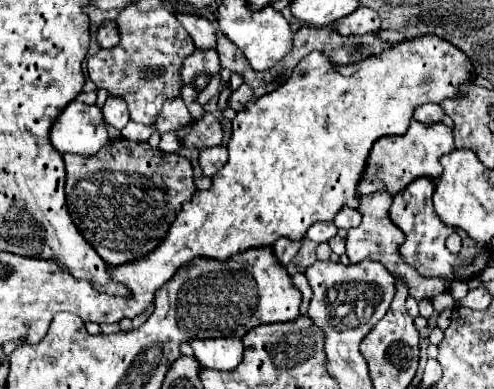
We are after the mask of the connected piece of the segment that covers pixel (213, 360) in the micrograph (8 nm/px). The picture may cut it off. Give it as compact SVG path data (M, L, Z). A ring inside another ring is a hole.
M193 338L189 344L195 360L205 368L233 370L243 360L243 344L239 338Z

